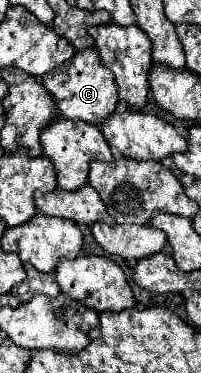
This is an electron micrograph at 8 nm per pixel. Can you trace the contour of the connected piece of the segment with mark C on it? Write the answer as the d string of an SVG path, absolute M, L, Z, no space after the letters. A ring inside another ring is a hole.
M85 48L77 52L69 62L65 62L65 66L59 66L57 70L45 74L43 84L53 96L57 112L63 118L73 118L73 120L77 118L89 124L101 124L117 108L119 98L117 98L117 84L113 72L107 66L103 66L95 48Z

